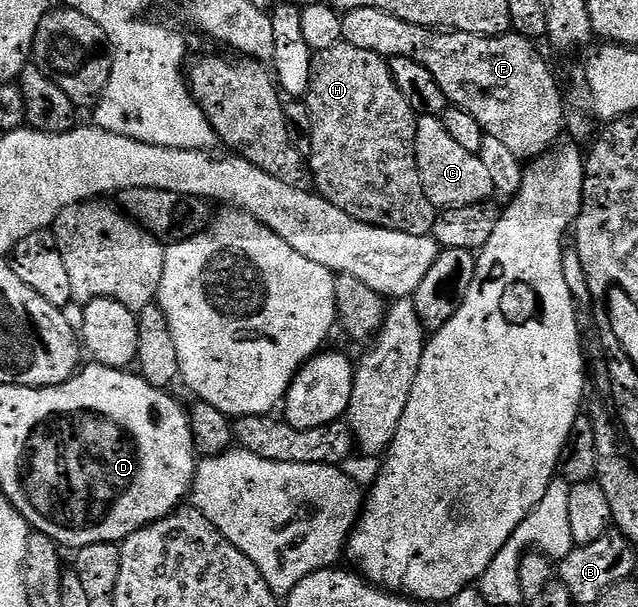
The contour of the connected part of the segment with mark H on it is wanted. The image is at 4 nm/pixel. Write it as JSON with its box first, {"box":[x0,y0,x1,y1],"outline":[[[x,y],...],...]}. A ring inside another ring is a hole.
{"box":[307,42,438,235],"outline":[[[344,42],[318,51],[310,66],[307,103],[311,110],[311,150],[307,154],[307,163],[312,183],[321,197],[359,222],[399,230],[403,234],[430,235],[438,209],[427,198],[419,178],[415,146],[419,116],[407,98],[403,98],[399,86],[395,86],[389,60]]]}

